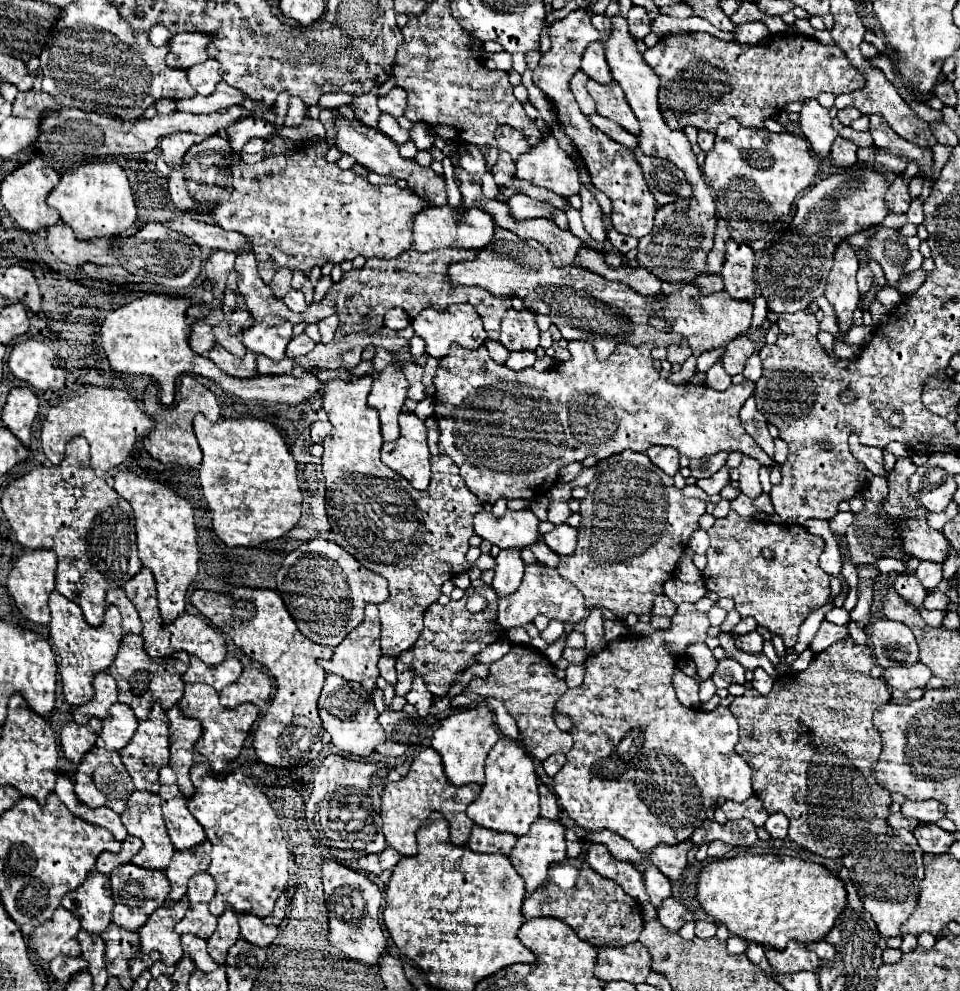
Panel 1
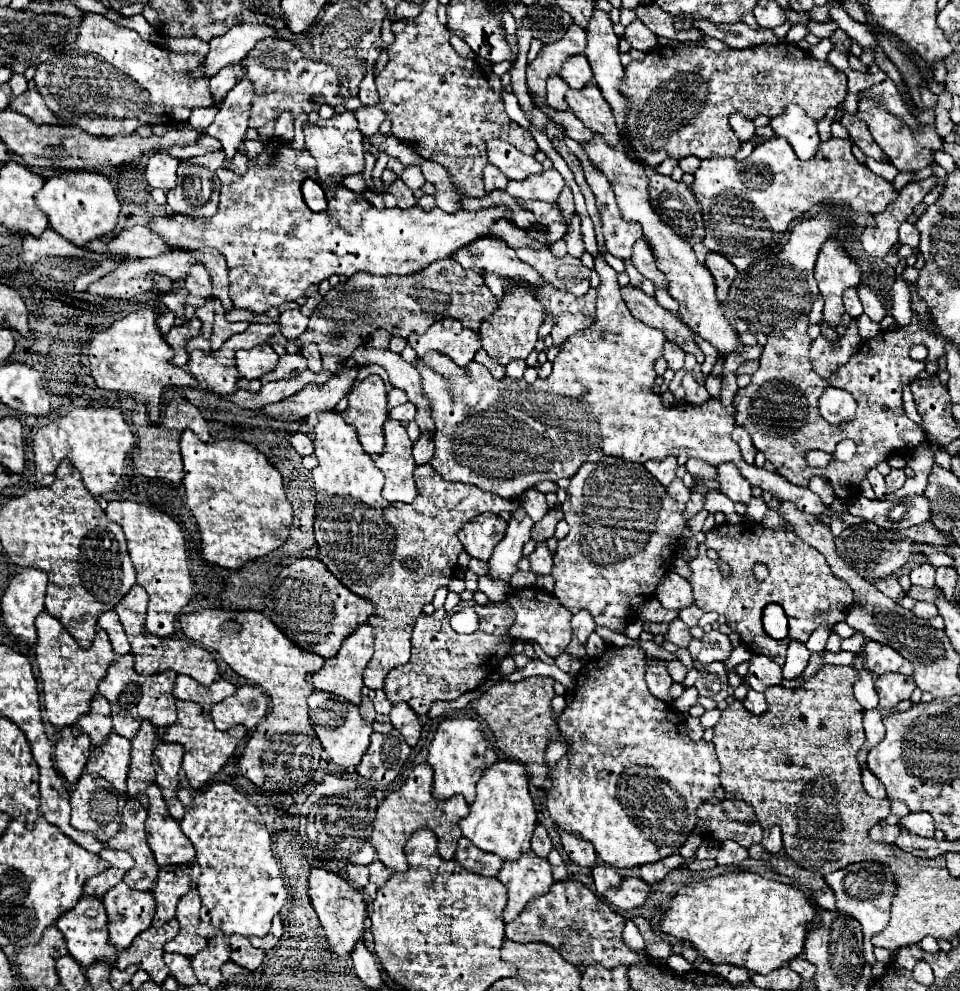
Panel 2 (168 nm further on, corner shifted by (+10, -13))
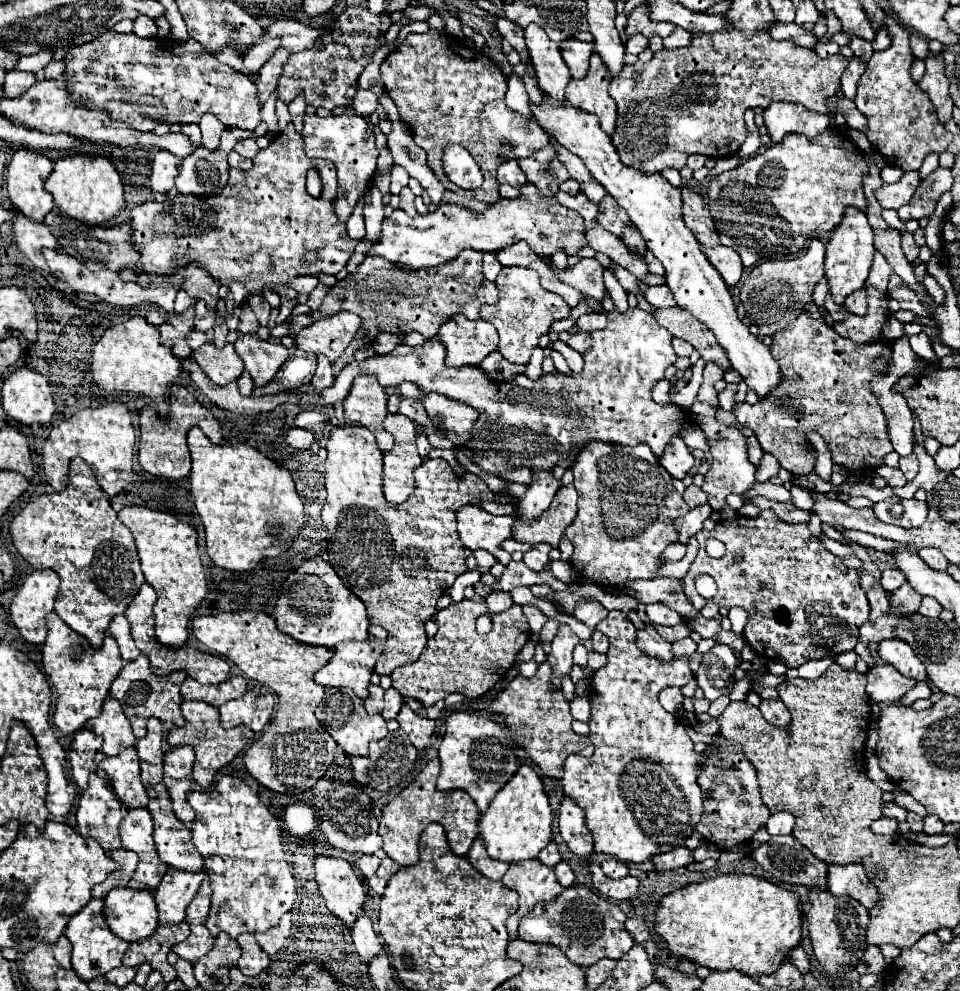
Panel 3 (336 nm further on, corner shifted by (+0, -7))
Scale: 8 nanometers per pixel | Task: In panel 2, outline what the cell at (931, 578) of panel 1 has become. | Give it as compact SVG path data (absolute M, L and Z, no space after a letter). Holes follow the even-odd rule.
M918 564L912 568L910 572L910 580L914 586L922 586L922 588L934 588L934 566L932 564Z

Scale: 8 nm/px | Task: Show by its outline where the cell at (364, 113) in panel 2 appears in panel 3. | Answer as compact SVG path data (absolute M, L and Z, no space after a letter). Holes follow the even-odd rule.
M360 90L360 92L354 96L352 108L354 108L356 114L360 114L360 116L376 114L376 112L380 112L380 98L378 98L378 94L374 94L374 92L370 92L370 90Z

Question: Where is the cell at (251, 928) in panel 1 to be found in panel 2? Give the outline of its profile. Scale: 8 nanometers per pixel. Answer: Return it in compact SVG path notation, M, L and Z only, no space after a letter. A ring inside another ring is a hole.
M238 934L230 936L230 946L232 946L230 960L234 964L250 970L250 972L254 972L262 964L262 960L264 960L264 952L258 950L258 948L254 948L250 944L250 940L244 938L244 936L238 936Z

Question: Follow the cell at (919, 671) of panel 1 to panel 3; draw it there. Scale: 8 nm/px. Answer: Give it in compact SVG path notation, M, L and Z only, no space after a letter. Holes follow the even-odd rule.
M888 664L872 666L866 676L868 676L866 692L874 702L888 702L888 704L900 702L900 698L916 686L912 678L898 674L898 670L894 670Z

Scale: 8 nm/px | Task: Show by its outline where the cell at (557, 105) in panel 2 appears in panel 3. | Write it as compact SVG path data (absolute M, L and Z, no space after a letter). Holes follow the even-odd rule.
M540 26L524 28L524 38L538 76L540 90L558 102L566 102L564 88L568 86L572 76L562 60L560 46L552 42Z

